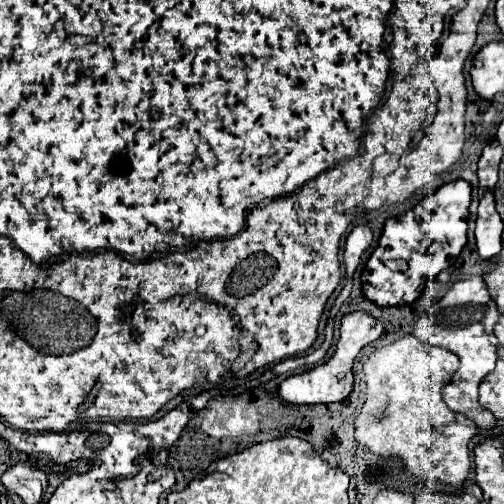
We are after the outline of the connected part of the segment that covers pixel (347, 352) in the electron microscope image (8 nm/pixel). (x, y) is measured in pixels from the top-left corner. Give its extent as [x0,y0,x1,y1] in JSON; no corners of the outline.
[280,312,384,404]

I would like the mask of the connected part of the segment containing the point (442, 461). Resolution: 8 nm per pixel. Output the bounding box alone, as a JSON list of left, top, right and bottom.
[354,334,480,492]

